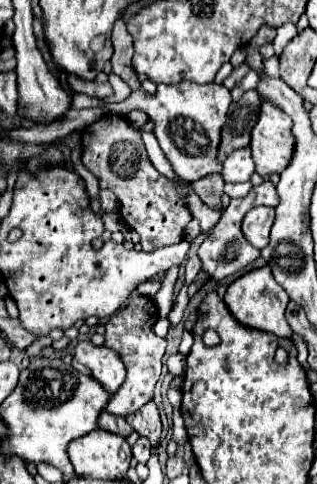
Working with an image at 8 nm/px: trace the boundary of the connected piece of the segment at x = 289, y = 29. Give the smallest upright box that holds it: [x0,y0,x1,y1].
[273,23,297,57]

